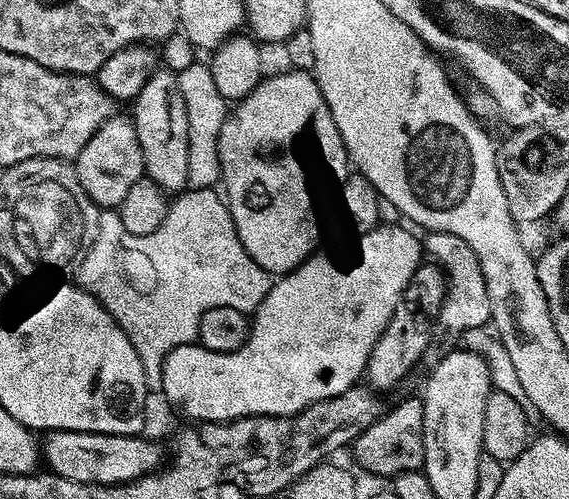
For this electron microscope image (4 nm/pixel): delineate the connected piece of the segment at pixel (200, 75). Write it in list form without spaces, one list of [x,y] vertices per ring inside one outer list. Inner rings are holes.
[[[201,60],[193,62],[191,68],[180,70],[177,83],[179,92],[183,92],[183,104],[187,104],[187,180],[192,188],[172,199],[165,222],[147,236],[131,236],[131,232],[123,228],[123,220],[116,209],[102,209],[95,240],[75,275],[76,285],[96,296],[135,348],[145,373],[145,385],[149,388],[160,387],[163,364],[170,350],[197,342],[199,320],[207,308],[239,308],[246,316],[252,315],[261,307],[271,285],[270,274],[259,268],[259,264],[251,260],[247,248],[243,248],[228,202],[218,191],[216,194],[213,190],[205,190],[221,182],[219,132],[227,117],[227,99],[219,96],[219,87],[209,67]]]

